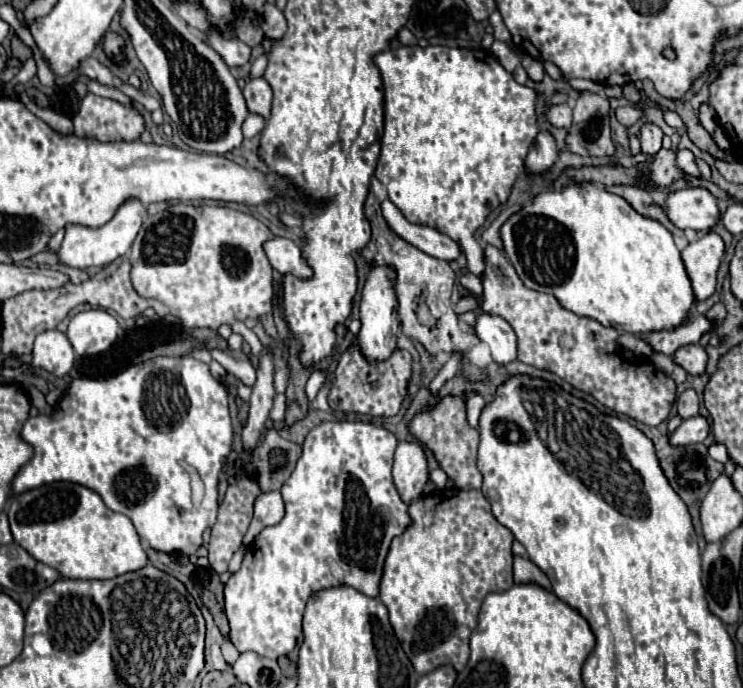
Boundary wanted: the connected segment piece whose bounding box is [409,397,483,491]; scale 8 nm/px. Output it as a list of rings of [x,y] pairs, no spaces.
[[[443,397],[435,403],[435,407],[427,413],[417,415],[411,425],[411,433],[429,449],[435,451],[435,457],[441,469],[455,481],[457,489],[481,489],[483,475],[477,469],[477,447],[479,447],[479,431],[469,427],[465,421],[465,403],[459,397]]]

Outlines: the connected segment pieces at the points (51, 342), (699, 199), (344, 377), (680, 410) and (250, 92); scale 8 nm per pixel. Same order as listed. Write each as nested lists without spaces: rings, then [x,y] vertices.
[[[53,329],[37,335],[33,361],[31,361],[33,367],[41,367],[57,377],[65,377],[71,371],[73,361],[75,361],[75,353],[65,333]]]
[[[677,189],[667,193],[663,201],[667,219],[681,231],[711,231],[719,221],[717,199],[707,189]]]
[[[351,345],[337,363],[333,373],[333,383],[329,389],[329,405],[331,409],[341,409],[345,413],[365,413],[373,417],[393,417],[399,413],[403,399],[407,397],[407,385],[411,379],[411,353],[403,349],[395,349],[387,361],[371,363],[359,351],[359,347]]]
[[[693,389],[683,391],[677,399],[677,415],[681,419],[691,419],[691,417],[697,417],[697,409],[699,409],[697,393]]]
[[[261,77],[261,79],[249,79],[245,89],[243,89],[243,97],[247,101],[247,107],[251,113],[263,115],[265,119],[271,113],[271,101],[273,101],[273,91],[269,87],[269,83]]]

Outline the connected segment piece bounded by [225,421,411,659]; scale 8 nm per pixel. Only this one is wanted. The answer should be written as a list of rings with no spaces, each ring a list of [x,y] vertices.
[[[325,421],[309,431],[303,443],[303,455],[281,487],[285,519],[273,527],[265,527],[255,537],[247,547],[241,569],[225,583],[225,613],[231,625],[229,637],[241,653],[255,651],[269,659],[291,653],[303,635],[303,611],[315,591],[341,583],[355,587],[367,597],[379,597],[391,541],[411,525],[409,505],[401,499],[391,477],[395,447],[397,439],[391,431],[363,421]]]

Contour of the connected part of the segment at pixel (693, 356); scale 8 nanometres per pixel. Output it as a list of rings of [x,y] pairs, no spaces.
[[[685,345],[673,353],[673,361],[689,375],[703,375],[707,369],[707,353],[699,345]]]

